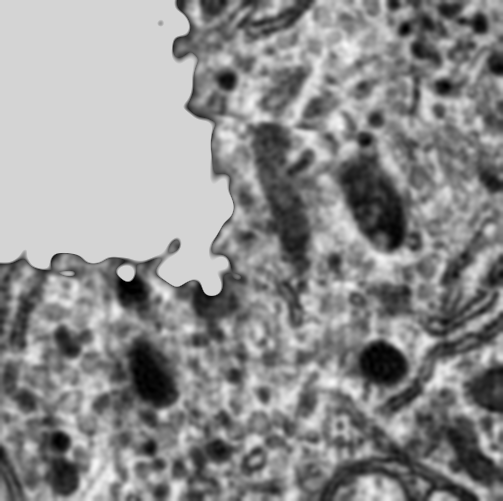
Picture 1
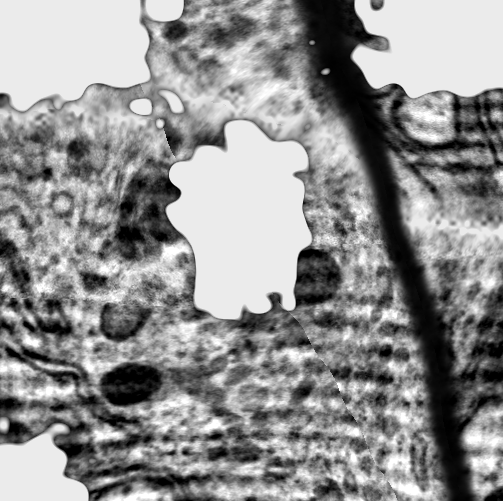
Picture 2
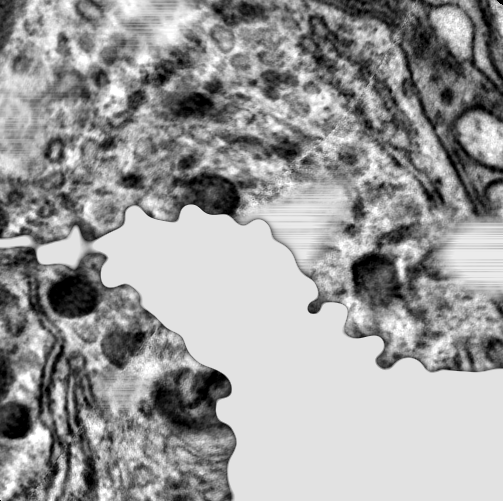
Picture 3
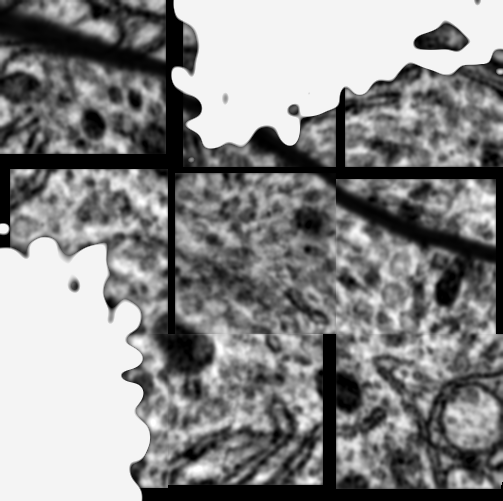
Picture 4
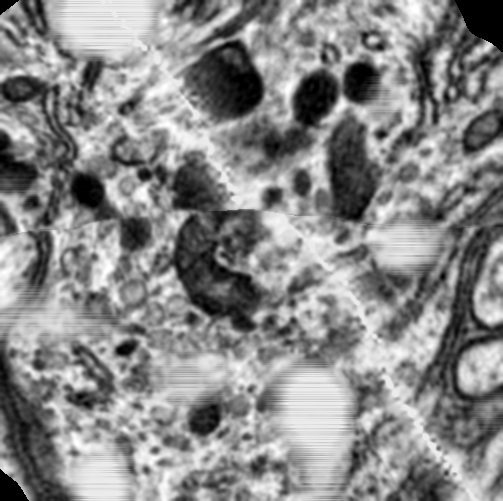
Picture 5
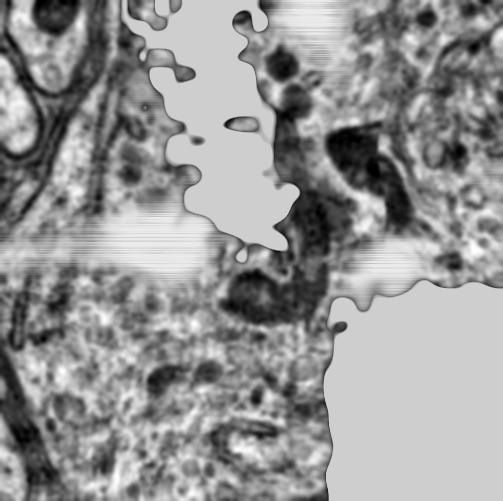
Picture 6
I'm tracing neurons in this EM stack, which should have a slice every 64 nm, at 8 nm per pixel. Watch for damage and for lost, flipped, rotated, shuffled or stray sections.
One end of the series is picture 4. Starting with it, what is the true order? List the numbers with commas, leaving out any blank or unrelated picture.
4, 1, 3, 2, 6, 5

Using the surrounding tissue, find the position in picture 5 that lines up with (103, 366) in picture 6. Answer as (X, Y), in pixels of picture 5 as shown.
(254, 453)

